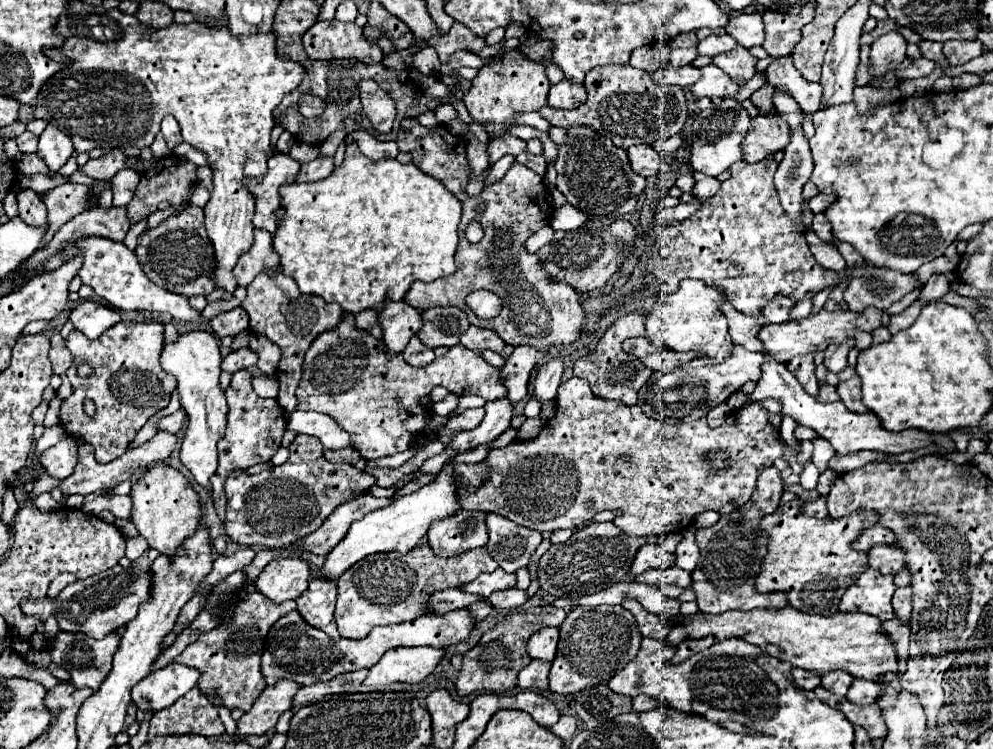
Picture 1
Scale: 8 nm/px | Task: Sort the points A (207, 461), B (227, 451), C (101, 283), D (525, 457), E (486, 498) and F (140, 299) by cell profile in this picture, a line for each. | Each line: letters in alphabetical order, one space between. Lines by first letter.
A
B
C F
D E

